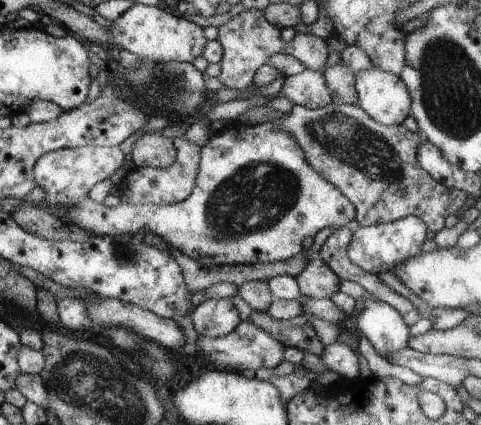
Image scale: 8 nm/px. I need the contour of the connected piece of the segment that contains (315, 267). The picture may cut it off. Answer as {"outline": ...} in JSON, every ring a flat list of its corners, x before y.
{"outline":[[320,257,316,260,309,260,303,271,295,278,303,297,330,300,340,289,341,279]]}

